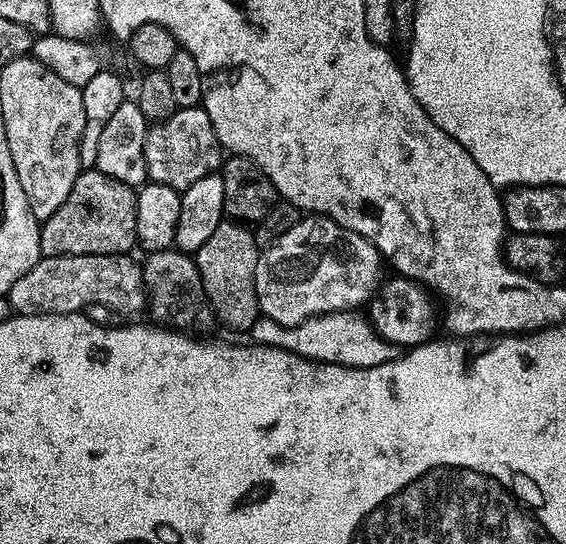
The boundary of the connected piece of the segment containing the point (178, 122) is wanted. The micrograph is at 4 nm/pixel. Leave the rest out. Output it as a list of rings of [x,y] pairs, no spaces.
[[[201,107],[178,108],[170,118],[147,128],[146,176],[150,181],[181,191],[192,187],[196,179],[218,173],[223,160],[224,150],[216,139],[212,119],[208,119],[205,109]]]

